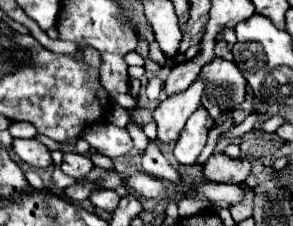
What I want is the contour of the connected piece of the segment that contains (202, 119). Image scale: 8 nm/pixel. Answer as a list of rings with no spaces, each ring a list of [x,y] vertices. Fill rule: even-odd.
[[[199,106],[187,120],[187,124],[181,130],[179,140],[175,144],[173,154],[179,164],[183,164],[187,168],[193,168],[197,164],[199,154],[207,142],[207,132],[211,128],[213,128],[213,118],[209,118],[207,110],[203,106]]]

